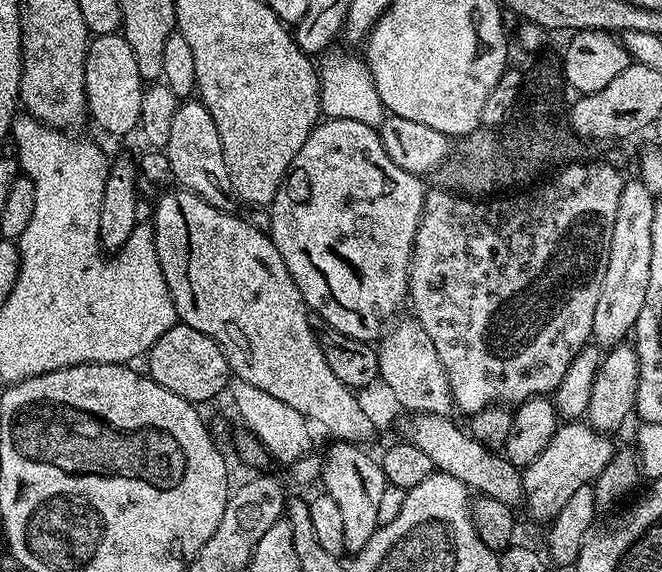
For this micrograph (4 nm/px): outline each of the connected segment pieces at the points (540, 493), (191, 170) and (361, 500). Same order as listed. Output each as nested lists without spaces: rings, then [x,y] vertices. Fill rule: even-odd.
[[[587,422],[561,423],[546,450],[542,450],[542,454],[538,454],[538,458],[523,469],[524,495],[529,514],[536,520],[550,522],[558,510],[566,506],[566,501],[573,496],[574,490],[578,490],[578,486],[595,482],[613,458],[612,439],[611,435]]]
[[[185,99],[177,107],[174,122],[170,122],[170,142],[166,153],[175,183],[181,189],[193,192],[198,199],[210,202],[210,206],[223,212],[237,211],[238,197],[232,189],[228,172],[224,169],[222,138],[218,138],[218,126],[214,126],[210,110],[206,110],[206,106],[199,99]]]
[[[332,442],[328,453],[323,453],[322,456],[323,491],[330,498],[334,498],[334,502],[338,502],[346,533],[344,546],[352,554],[363,550],[366,542],[370,542],[370,538],[380,527],[378,502],[382,498],[382,490],[386,483],[379,459],[375,455],[367,456],[364,451],[363,447],[354,444]]]

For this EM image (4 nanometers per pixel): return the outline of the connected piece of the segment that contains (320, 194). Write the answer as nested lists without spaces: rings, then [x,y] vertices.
[[[350,118],[321,119],[306,138],[306,142],[302,142],[302,150],[298,150],[298,154],[294,154],[288,167],[288,173],[284,175],[284,181],[280,184],[280,189],[276,191],[276,197],[273,198],[270,205],[272,215],[270,235],[278,254],[282,254],[282,262],[286,262],[286,270],[290,270],[290,278],[294,278],[304,303],[315,315],[317,312],[324,319],[323,323],[327,327],[338,330],[355,340],[376,342],[383,337],[389,321],[397,315],[395,312],[403,304],[405,307],[408,300],[408,267],[412,261],[412,247],[420,225],[420,215],[424,209],[426,195],[426,187],[424,188],[424,184],[420,180],[423,179],[417,173],[402,170],[392,161],[390,154],[386,154],[377,129],[366,126],[366,122],[350,122]]]

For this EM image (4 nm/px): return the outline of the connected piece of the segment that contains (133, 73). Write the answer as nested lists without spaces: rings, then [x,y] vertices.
[[[111,32],[91,37],[84,63],[84,89],[90,120],[112,136],[135,133],[140,122],[145,87],[146,81],[138,74],[134,50],[130,50],[130,42],[126,42],[123,34]]]

